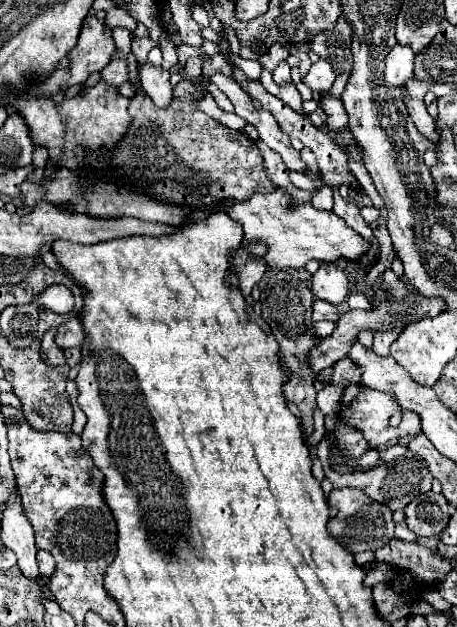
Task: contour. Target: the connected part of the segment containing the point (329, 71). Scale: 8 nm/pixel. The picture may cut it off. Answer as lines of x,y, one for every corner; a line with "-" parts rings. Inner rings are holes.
323,57
319,61
315,61
311,65
311,71
307,73
307,77
303,79
305,85
309,85
313,91
327,91
333,87
337,73
333,71
333,67
329,65
329,61
325,61

